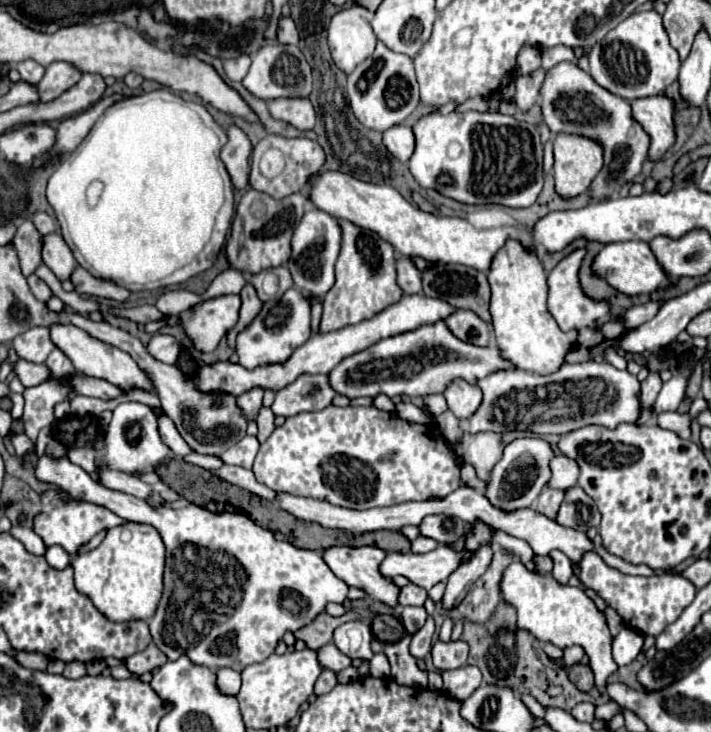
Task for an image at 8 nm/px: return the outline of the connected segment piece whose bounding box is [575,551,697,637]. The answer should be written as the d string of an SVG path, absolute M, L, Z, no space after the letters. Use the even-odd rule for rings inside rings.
M587 551L579 561L575 561L575 567L579 569L577 579L585 589L595 591L609 607L617 611L623 625L629 629L639 631L641 635L653 635L657 637L667 625L677 621L681 611L691 605L695 599L695 585L687 581L681 575L651 575L651 577L633 577L623 575L621 571L609 567L597 551Z

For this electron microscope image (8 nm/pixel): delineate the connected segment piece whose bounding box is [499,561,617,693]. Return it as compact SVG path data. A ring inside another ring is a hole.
M513 561L505 567L499 581L501 601L515 607L517 625L523 631L529 631L537 641L551 643L555 647L581 645L589 655L591 669L595 673L595 687L599 693L605 691L605 681L617 671L617 663L611 657L611 633L605 621L605 615L597 611L591 597L583 589L571 585L559 585L551 575L529 571L521 561Z

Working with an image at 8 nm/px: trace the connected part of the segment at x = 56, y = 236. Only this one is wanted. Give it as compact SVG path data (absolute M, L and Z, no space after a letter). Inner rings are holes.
M51 233L45 237L41 255L43 255L43 263L55 273L55 277L61 283L71 279L71 273L75 271L77 261L75 261L71 249L67 247L67 243L63 241L61 233Z

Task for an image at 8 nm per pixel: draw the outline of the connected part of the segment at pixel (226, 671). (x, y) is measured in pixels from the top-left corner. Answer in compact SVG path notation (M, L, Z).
M223 667L217 669L217 681L215 685L219 685L219 693L227 693L227 695L237 695L239 687L241 687L241 675L235 669Z

